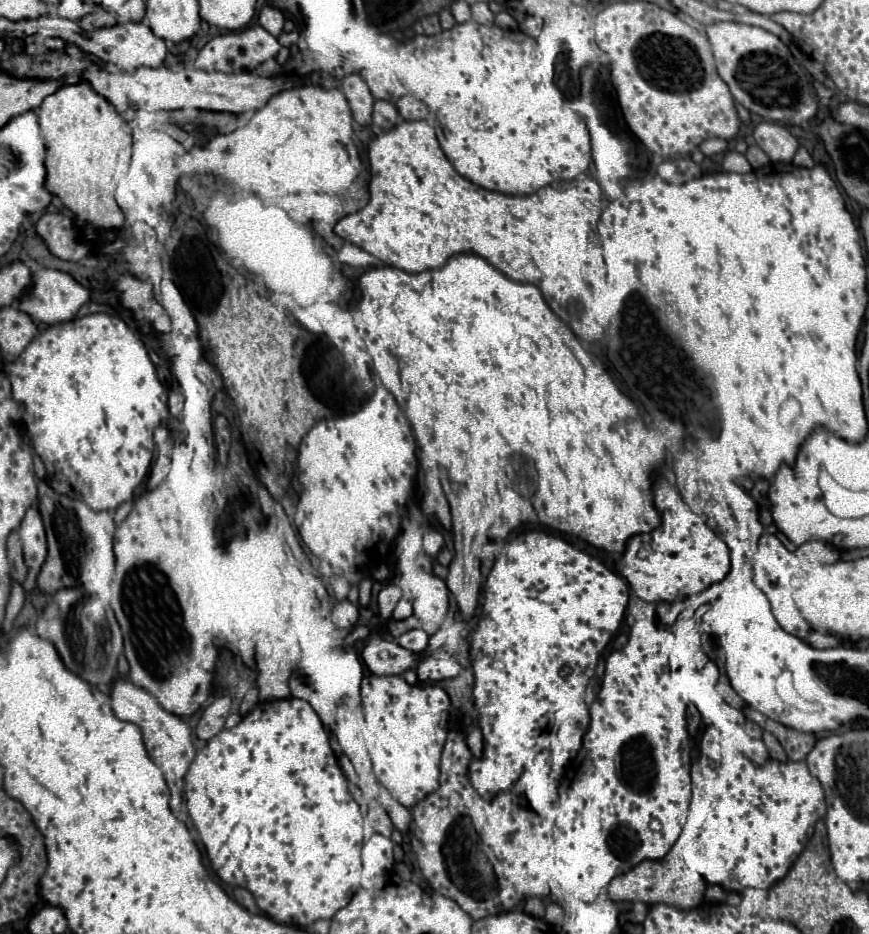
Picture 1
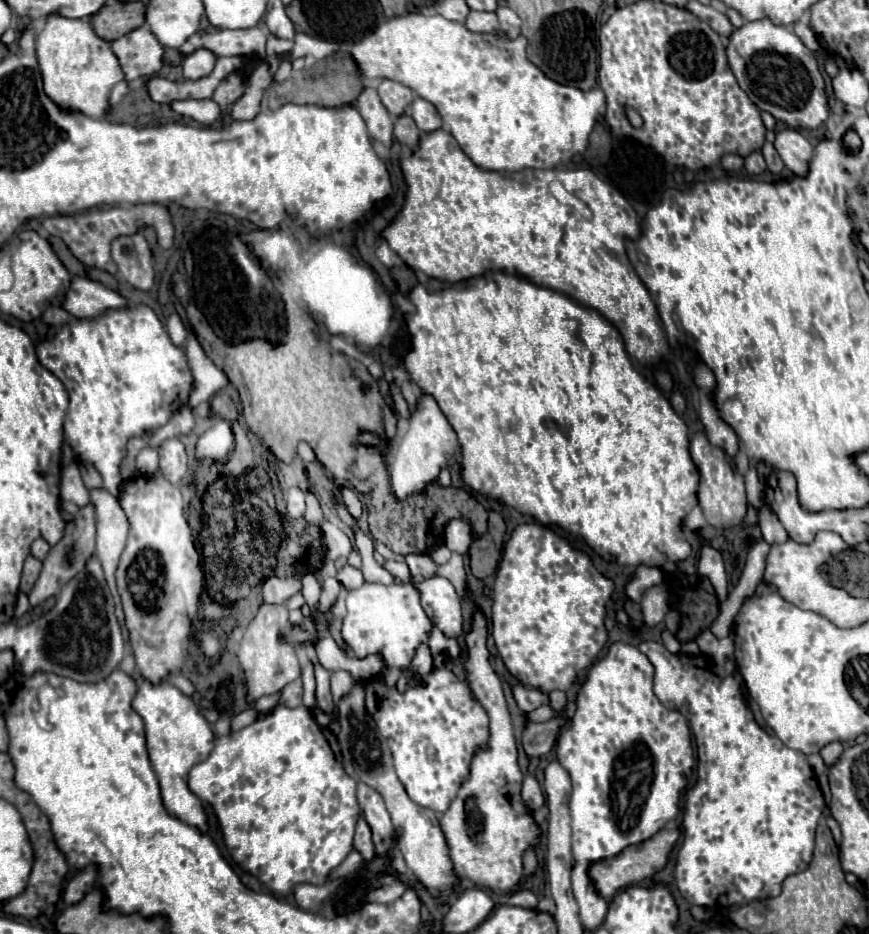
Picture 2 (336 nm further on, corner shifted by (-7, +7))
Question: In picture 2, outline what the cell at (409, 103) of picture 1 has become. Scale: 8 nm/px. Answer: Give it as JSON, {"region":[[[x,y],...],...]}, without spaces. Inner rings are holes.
{"region":[[[415,98],[413,104],[407,108],[407,114],[415,120],[415,124],[421,132],[433,132],[433,130],[441,128],[439,112],[435,110],[433,104],[429,104],[423,98]]]}

